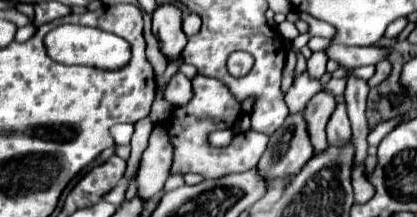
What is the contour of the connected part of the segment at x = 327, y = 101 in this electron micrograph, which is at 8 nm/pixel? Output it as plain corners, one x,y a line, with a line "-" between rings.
322,88
318,94
312,96
312,100
308,102
308,106
304,110
304,116
308,122
308,132
310,132
316,152
318,152
318,148
326,148
326,144
328,144
324,126
326,126
326,120
330,118
330,112
334,112
334,108
336,108
336,98
328,90

